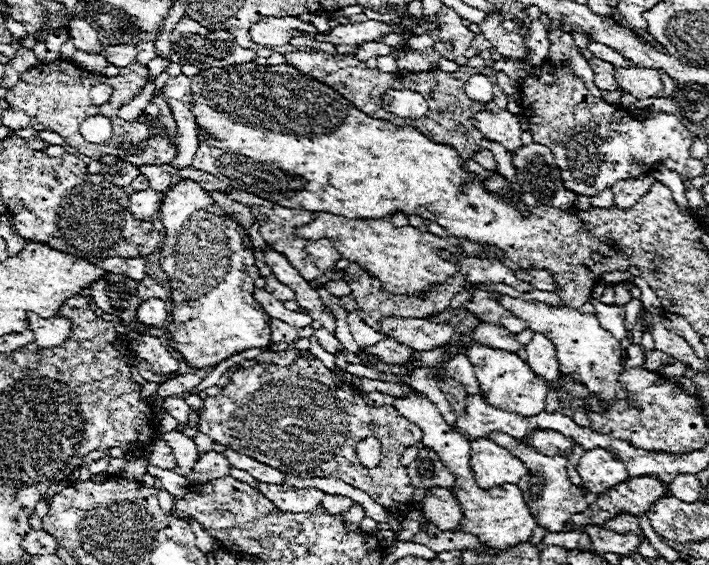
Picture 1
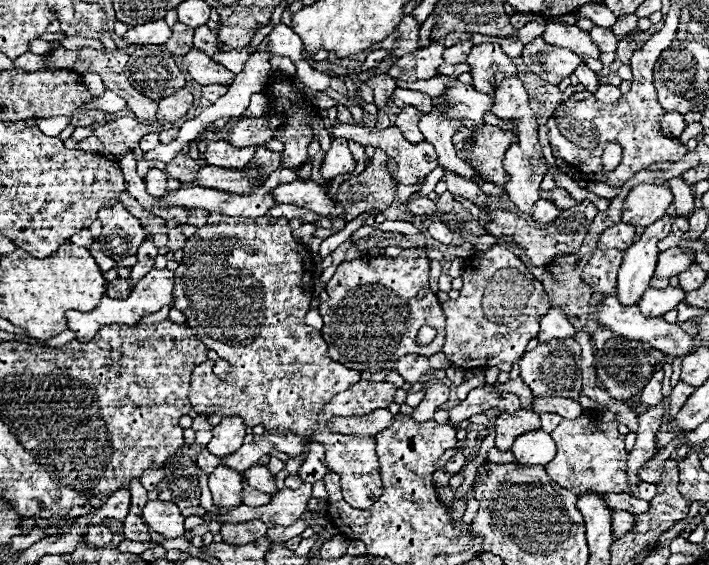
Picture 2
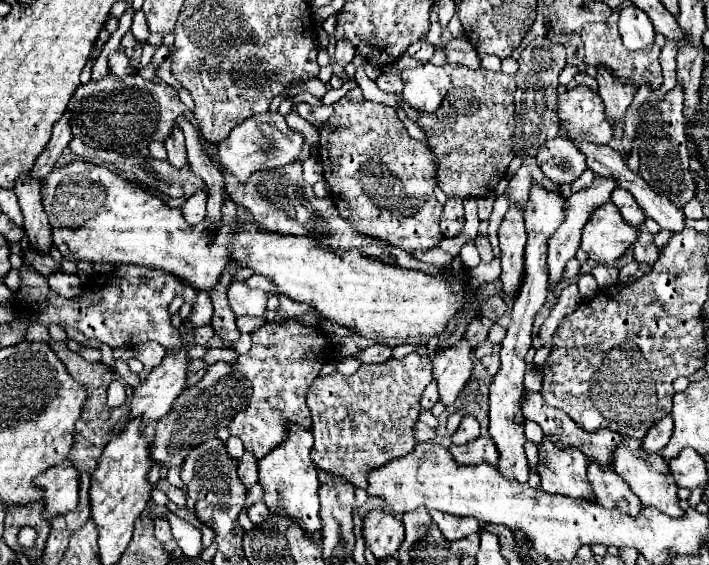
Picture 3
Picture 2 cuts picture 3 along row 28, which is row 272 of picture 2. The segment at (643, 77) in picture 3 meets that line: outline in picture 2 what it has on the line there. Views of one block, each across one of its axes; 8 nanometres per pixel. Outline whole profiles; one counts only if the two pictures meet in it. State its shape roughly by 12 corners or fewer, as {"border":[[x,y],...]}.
{"border":[[596,250],[582,272],[594,296],[616,296],[622,250]]}

